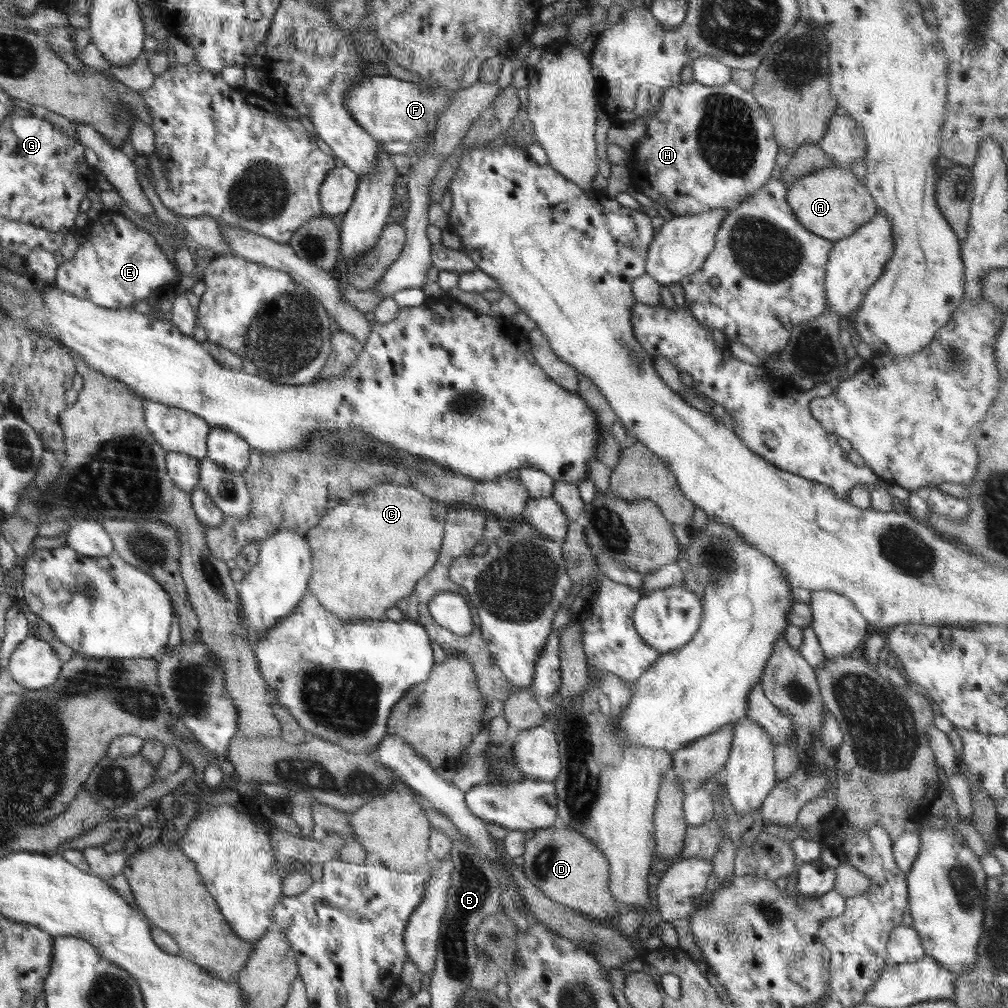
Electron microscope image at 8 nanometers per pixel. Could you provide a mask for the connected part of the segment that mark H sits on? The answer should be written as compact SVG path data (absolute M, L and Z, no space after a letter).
M731 80L720 86L706 86L696 81L690 83L681 82L678 86L670 87L664 91L659 106L660 110L654 112L654 116L649 119L646 132L638 141L638 156L630 156L640 166L638 164L636 166L630 165L628 169L630 170L631 184L639 192L642 192L644 196L654 200L658 206L666 208L673 216L686 216L686 214L692 216L718 208L730 208L731 211L754 194L756 190L760 190L772 178L771 173L776 166L776 157L780 150L774 138L774 126L772 126L770 118L766 116L766 110L758 104L758 100L756 100L751 91L740 88Z

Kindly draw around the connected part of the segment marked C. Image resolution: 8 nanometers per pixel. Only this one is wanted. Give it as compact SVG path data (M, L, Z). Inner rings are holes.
M384 483L325 509L320 522L305 534L312 554L312 573L308 590L340 622L382 620L389 608L407 598L439 557L444 536L444 516L448 504L400 483Z

